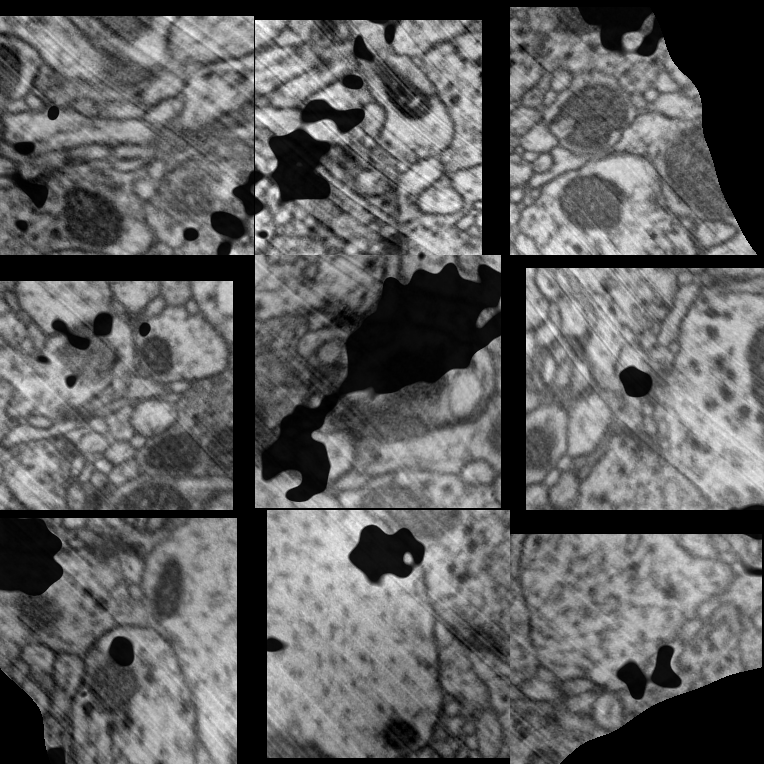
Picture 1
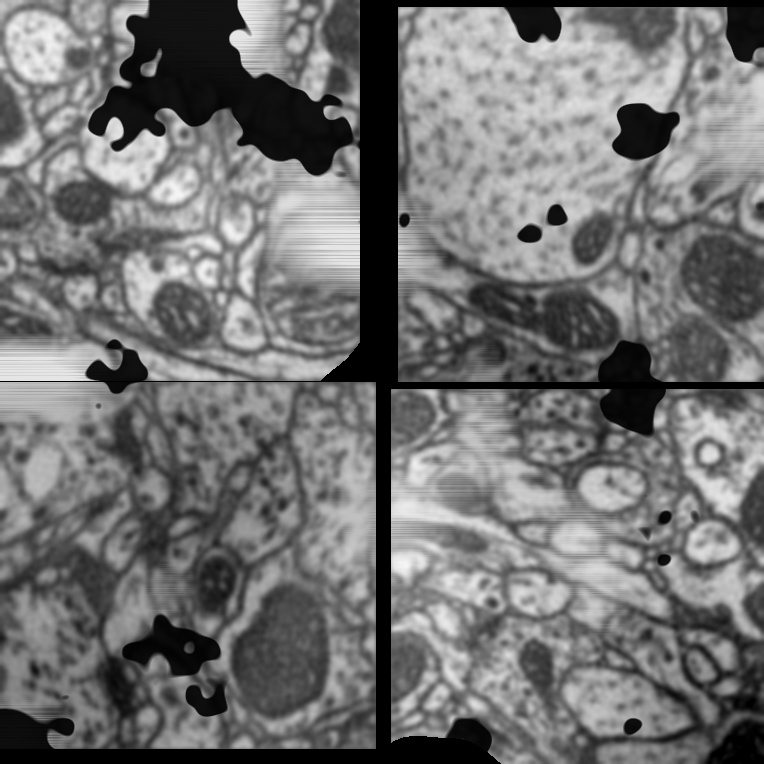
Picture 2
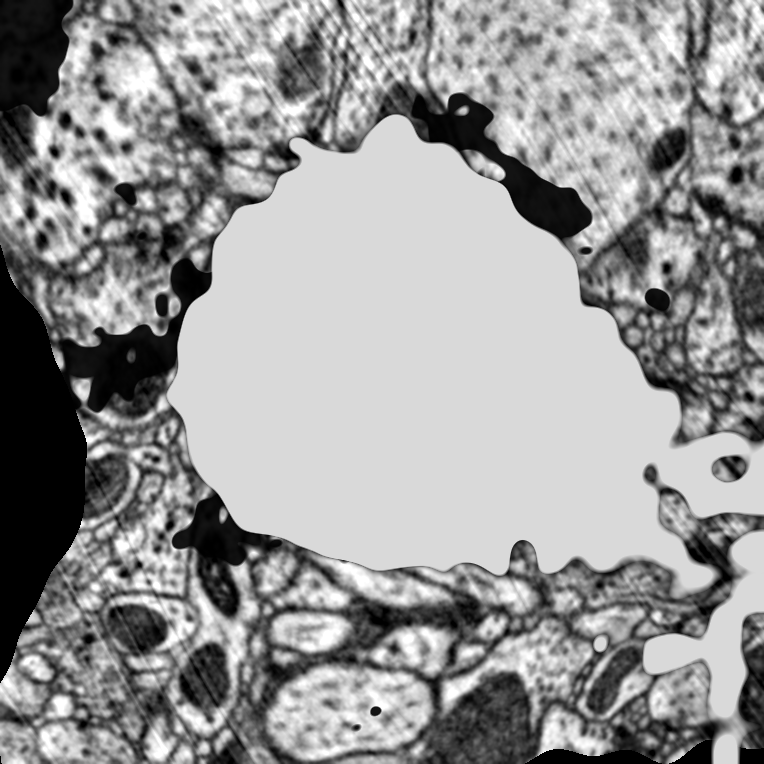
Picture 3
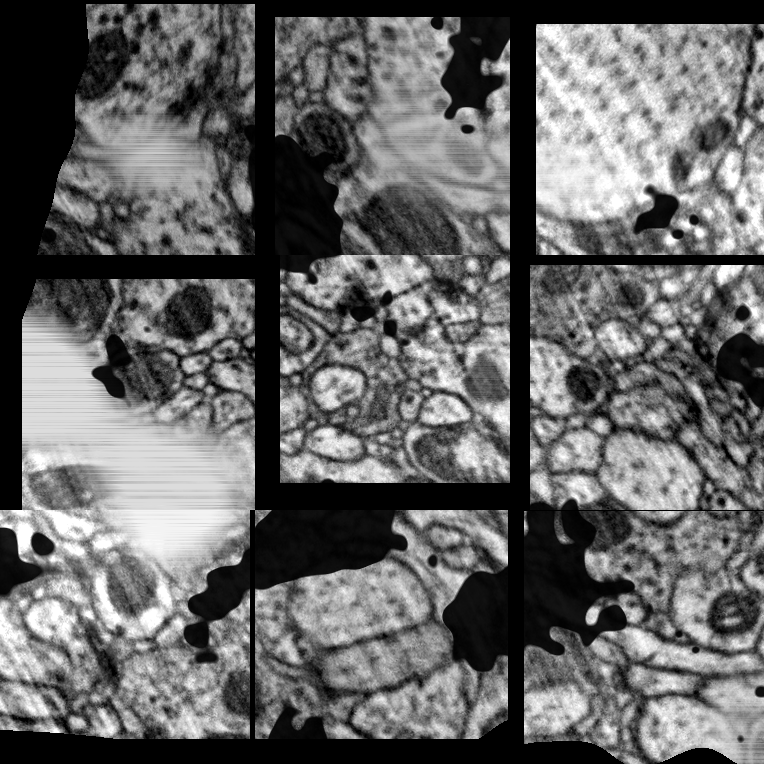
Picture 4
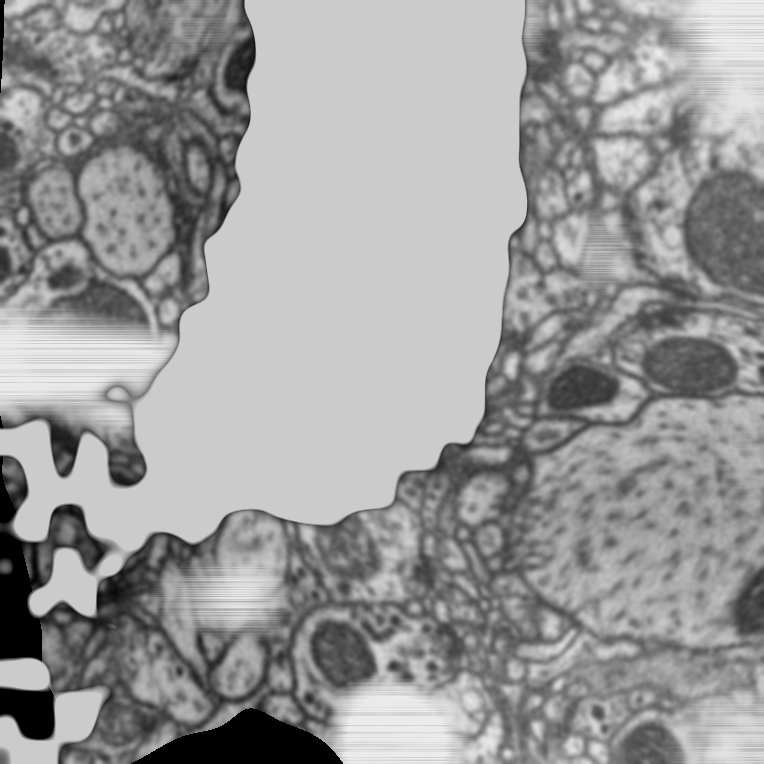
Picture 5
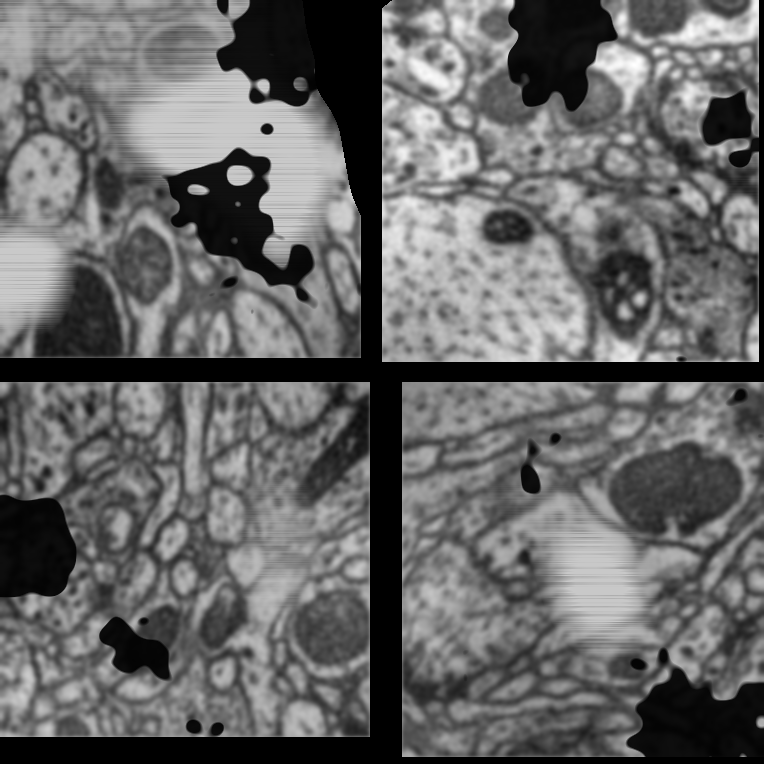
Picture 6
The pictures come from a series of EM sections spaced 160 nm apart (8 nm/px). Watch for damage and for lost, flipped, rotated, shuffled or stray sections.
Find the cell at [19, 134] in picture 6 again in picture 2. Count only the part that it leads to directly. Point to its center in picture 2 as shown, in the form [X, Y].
[255, 167]

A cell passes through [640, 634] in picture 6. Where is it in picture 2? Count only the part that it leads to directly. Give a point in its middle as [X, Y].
[132, 617]

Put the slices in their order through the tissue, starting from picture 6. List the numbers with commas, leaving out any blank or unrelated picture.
6, 2, 4, 1, 3, 5

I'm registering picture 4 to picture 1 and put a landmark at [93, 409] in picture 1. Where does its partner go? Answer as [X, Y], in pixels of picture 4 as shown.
[669, 372]

